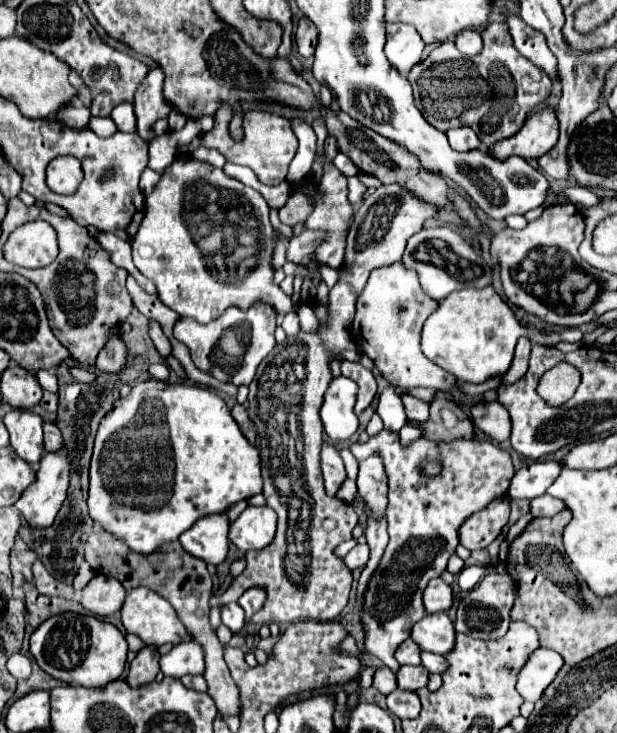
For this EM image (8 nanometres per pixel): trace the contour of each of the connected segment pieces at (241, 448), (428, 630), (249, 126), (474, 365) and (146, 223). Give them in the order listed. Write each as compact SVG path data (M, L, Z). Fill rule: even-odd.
M143 381L139 385L135 385L131 389L131 393L127 397L121 397L115 401L113 409L101 419L99 429L97 429L97 437L95 437L95 451L93 451L93 459L91 459L91 485L89 485L89 515L95 523L99 523L101 527L109 529L113 535L117 535L119 539L125 539L125 543L129 543L129 547L133 547L133 551L139 553L153 553L157 551L157 547L161 547L161 543L167 543L169 539L177 539L183 531L187 531L197 519L211 515L211 513L223 513L227 511L231 505L235 505L237 501L249 499L257 493L263 491L263 481L261 481L261 459L259 459L259 451L243 437L239 425L235 423L235 419L231 417L229 407L225 405L225 401L215 395L213 391L199 387L199 385L191 385L191 383L177 383L177 385L165 385L165 381Z
M427 613L411 629L411 639L429 653L445 655L453 649L455 631L447 613Z
M221 105L221 111L215 115L215 129L209 133L203 133L201 143L207 147L213 147L221 151L229 163L247 165L251 167L259 181L265 185L279 185L289 169L289 161L293 159L297 151L297 137L291 129L291 123L279 115L263 113L263 111L247 111L243 121L243 139L235 141L229 133L229 123L234 116L234 111L228 105Z
M489 285L483 289L465 289L451 293L439 303L439 307L429 315L421 331L421 351L439 367L453 373L459 381L485 383L487 379L501 377L511 361L513 349L521 335L536 336L536 344L554 347L559 341L578 342L582 332L576 328L565 328L551 335L534 333L534 330L521 327L511 307L499 297L499 293Z
M177 157L161 175L153 193L145 197L145 217L137 231L137 237L131 241L133 247L133 263L139 271L149 277L155 287L159 299L171 307L181 317L197 319L197 323L209 323L223 315L229 307L239 307L247 311L255 303L269 303L275 311L291 311L291 299L281 291L281 287L273 281L275 271L271 265L273 259L273 225L269 221L269 205L255 189L243 185L241 181L225 175L223 169L213 169L209 163L193 159L193 157ZM201 225L255 225L259 231L259 251L255 267L249 273L239 275L237 279L221 279L219 267L215 261L215 245L205 245L201 239Z

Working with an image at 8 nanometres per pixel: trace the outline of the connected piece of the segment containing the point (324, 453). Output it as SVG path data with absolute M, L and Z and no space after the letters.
M323 443L323 449L321 449L321 471L325 477L327 495L335 495L339 485L345 479L345 467L339 457L339 451L329 443Z

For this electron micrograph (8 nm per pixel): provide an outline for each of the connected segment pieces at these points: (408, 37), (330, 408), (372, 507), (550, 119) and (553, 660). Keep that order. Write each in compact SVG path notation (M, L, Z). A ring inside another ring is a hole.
M405 23L387 25L385 55L401 75L407 75L411 67L415 67L421 61L423 47L425 43L421 35L415 31L415 27L409 27Z
M343 375L333 377L333 381L329 383L323 395L321 419L323 419L325 433L333 441L351 439L353 433L357 431L359 421L357 415L353 413L355 395L357 395L357 385Z
M377 455L365 459L359 465L357 475L357 493L365 499L365 507L371 515L383 517L387 507L387 485L385 485L385 471L381 467L381 459Z
M545 105L527 117L521 131L501 143L491 147L493 155L505 159L509 155L519 155L523 159L537 159L541 153L549 151L559 139L559 119L557 107Z
M541 647L533 651L519 671L519 679L517 679L519 695L525 701L535 703L543 695L547 685L555 679L561 665L563 665L563 659L559 653L541 649Z

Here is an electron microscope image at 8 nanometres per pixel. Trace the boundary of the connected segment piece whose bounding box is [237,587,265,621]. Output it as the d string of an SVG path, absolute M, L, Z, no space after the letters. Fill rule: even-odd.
M261 587L247 589L247 591L237 599L237 603L245 609L245 615L247 615L247 621L249 621L249 617L263 607L263 603L265 603L265 591L263 591Z

